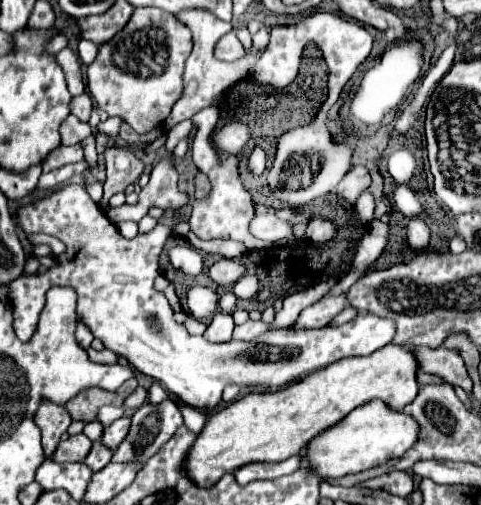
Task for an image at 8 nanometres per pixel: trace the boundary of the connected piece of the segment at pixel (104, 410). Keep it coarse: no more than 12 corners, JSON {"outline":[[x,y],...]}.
{"outline":[[105,405],[97,413],[101,425],[111,425],[123,417],[123,407]]}

